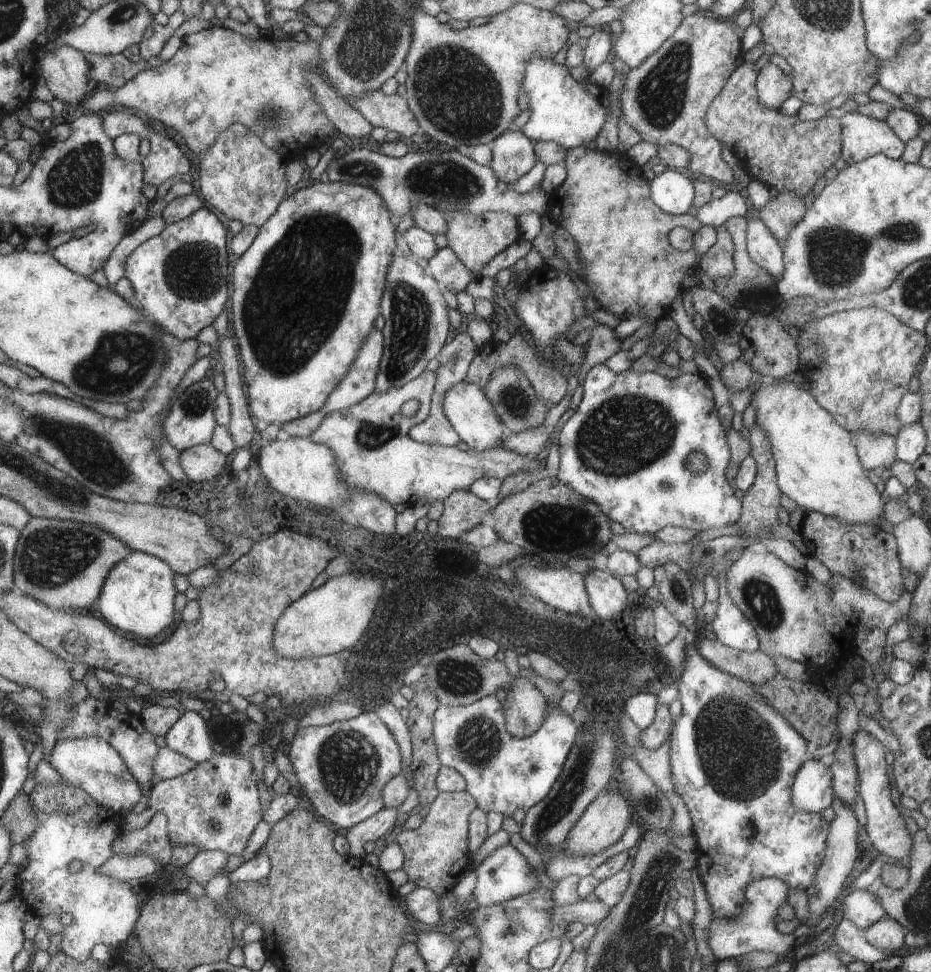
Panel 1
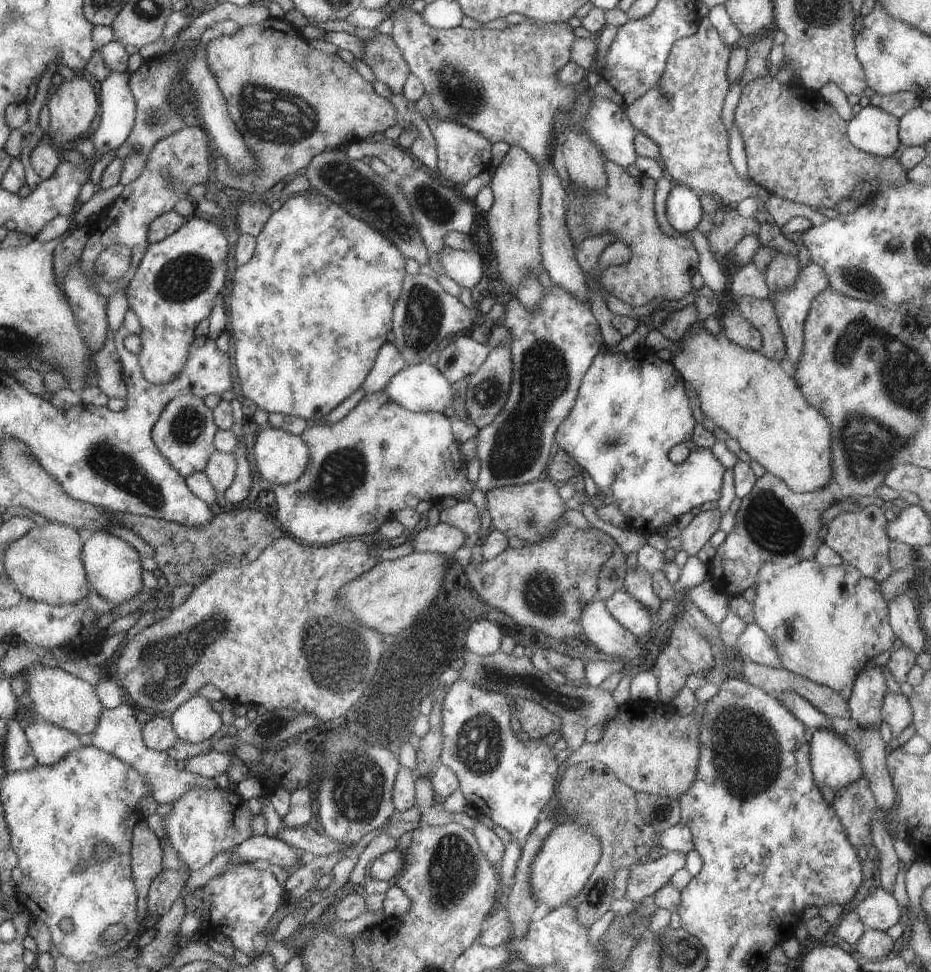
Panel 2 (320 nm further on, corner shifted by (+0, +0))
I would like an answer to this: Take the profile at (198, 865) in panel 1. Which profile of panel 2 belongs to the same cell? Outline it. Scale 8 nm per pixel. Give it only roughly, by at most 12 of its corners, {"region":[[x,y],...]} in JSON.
{"region":[[266,833],[236,845],[233,864],[270,860],[286,871],[302,852]]}

